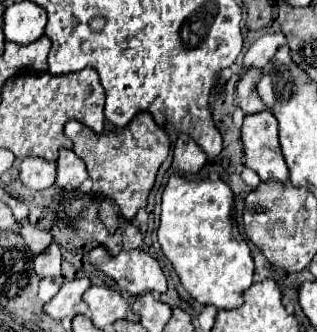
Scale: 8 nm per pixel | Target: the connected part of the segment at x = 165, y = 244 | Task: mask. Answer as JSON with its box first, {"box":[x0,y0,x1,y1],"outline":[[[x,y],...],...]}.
{"box":[158,175,254,309],"outline":[[[172,175],[162,193],[162,213],[158,227],[158,241],[164,255],[172,261],[186,291],[202,305],[214,305],[218,309],[234,309],[242,305],[242,293],[252,285],[254,261],[246,239],[240,235],[232,221],[234,193],[222,179],[188,179]]]}

